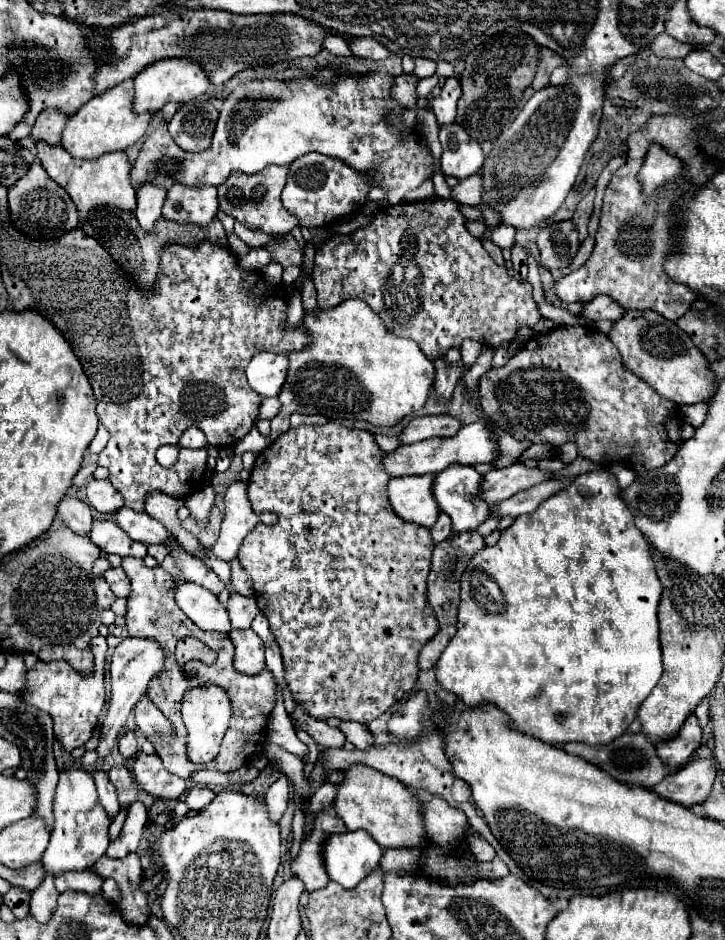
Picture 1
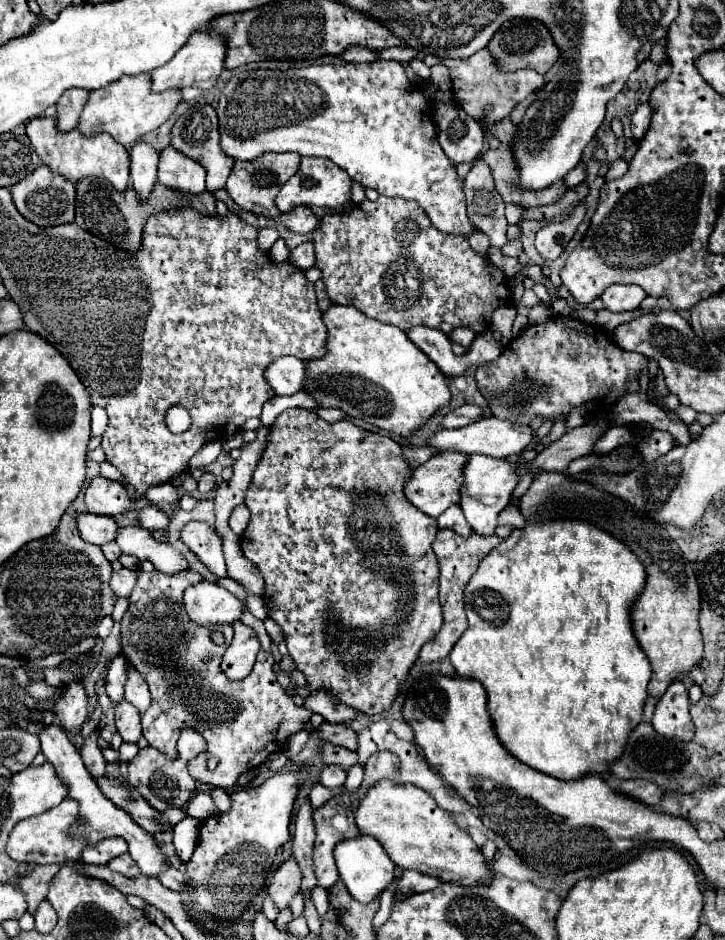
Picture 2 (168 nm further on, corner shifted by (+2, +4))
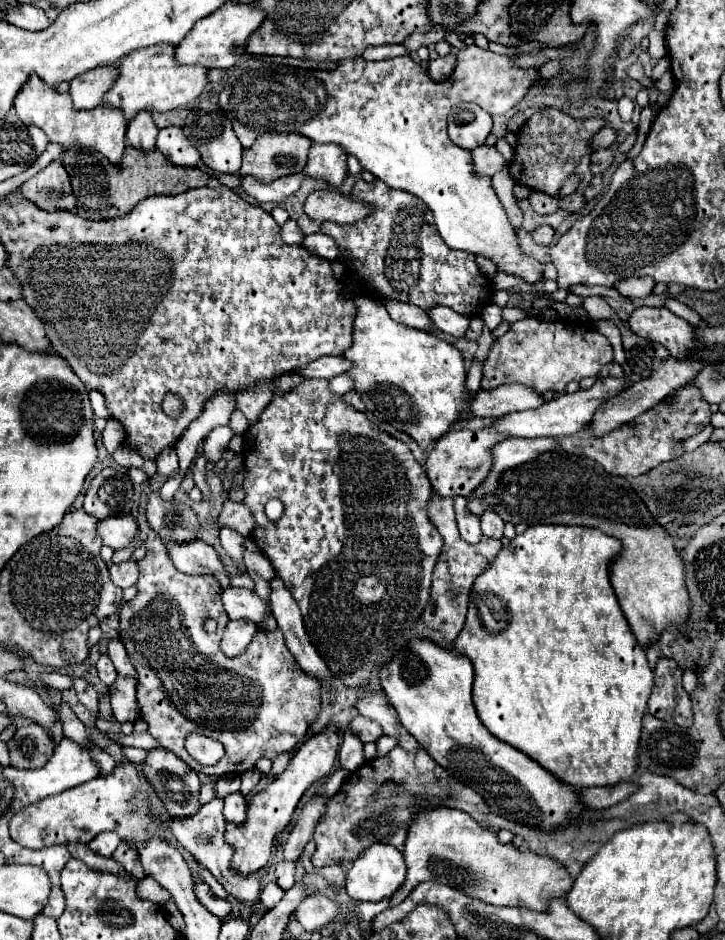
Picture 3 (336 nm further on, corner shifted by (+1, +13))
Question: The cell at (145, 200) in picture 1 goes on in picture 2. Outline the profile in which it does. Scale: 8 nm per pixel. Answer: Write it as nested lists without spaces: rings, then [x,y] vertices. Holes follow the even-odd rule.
[[[137,142],[129,154],[131,154],[131,186],[137,192],[137,200],[145,202],[157,182],[159,152],[155,152],[149,144]]]

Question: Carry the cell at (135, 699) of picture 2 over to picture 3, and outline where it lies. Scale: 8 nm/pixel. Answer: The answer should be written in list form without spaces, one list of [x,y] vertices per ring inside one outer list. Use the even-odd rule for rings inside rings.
[[[114,637],[114,639],[108,641],[106,653],[112,659],[112,663],[114,663],[114,667],[116,667],[116,671],[120,675],[124,675],[124,677],[136,677],[136,669],[130,663],[130,659],[126,655],[126,649],[124,649],[124,645],[122,645],[122,641],[118,637]]]

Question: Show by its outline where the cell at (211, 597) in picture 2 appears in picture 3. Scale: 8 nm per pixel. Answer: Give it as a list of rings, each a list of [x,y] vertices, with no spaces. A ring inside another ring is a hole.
[[[228,587],[222,591],[222,601],[230,619],[248,619],[256,625],[262,625],[262,621],[270,615],[268,601],[248,589]]]

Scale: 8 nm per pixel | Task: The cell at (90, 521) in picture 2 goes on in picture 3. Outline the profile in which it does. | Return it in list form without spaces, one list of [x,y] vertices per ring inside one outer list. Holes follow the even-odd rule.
[[[108,517],[98,523],[98,533],[110,549],[126,549],[138,535],[138,523],[134,517]]]

